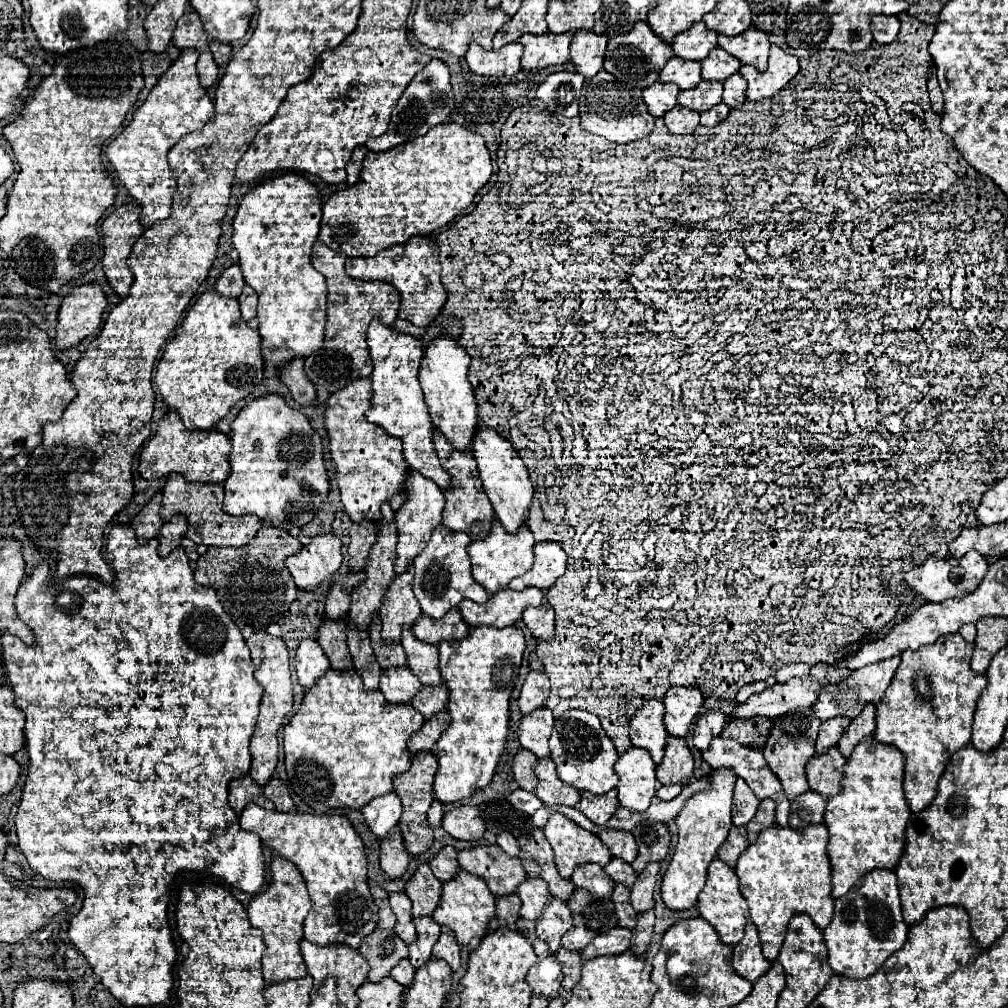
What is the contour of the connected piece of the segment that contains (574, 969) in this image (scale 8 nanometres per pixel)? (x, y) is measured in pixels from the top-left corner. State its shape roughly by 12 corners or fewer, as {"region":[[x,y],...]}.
{"region":[[565,948],[555,952],[561,964],[563,990],[581,980],[581,956]]}

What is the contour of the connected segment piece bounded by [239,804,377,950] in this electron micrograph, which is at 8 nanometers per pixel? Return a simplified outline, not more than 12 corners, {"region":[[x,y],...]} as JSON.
{"region":[[345,816],[239,824],[303,874],[305,938],[359,948],[377,928],[367,858]]}

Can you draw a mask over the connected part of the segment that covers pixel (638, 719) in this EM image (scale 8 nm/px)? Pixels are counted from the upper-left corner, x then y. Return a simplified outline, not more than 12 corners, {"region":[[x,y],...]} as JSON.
{"region":[[649,700],[631,718],[633,746],[661,764],[669,734],[663,704]]}

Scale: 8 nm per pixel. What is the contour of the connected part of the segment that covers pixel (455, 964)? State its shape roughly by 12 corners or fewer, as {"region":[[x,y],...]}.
{"region":[[449,928],[433,946],[433,958],[445,960],[451,970],[461,966],[461,946]]}

